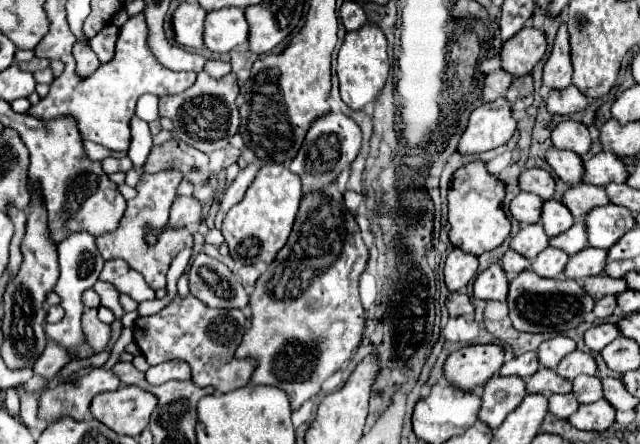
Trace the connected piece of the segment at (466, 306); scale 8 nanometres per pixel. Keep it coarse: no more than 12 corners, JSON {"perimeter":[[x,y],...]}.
{"perimeter":[[450,292],[446,308],[450,316],[474,314],[468,294]]}

